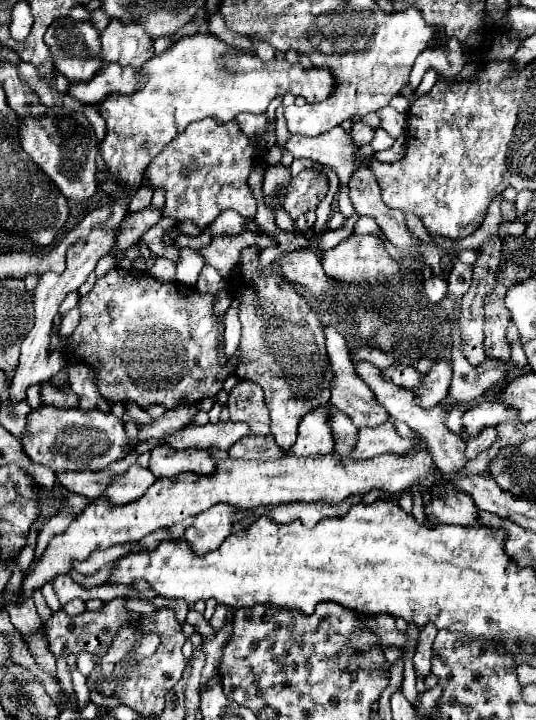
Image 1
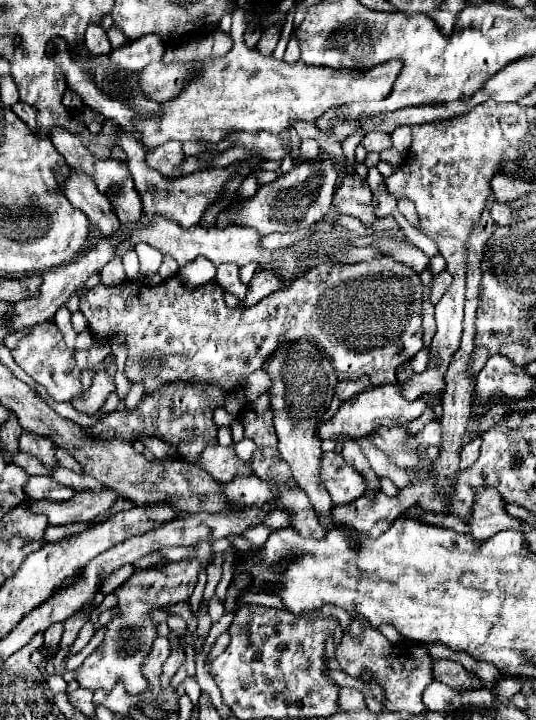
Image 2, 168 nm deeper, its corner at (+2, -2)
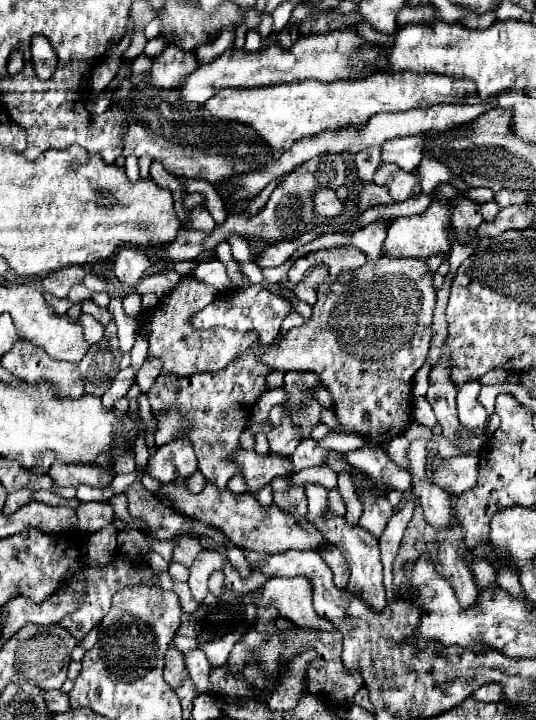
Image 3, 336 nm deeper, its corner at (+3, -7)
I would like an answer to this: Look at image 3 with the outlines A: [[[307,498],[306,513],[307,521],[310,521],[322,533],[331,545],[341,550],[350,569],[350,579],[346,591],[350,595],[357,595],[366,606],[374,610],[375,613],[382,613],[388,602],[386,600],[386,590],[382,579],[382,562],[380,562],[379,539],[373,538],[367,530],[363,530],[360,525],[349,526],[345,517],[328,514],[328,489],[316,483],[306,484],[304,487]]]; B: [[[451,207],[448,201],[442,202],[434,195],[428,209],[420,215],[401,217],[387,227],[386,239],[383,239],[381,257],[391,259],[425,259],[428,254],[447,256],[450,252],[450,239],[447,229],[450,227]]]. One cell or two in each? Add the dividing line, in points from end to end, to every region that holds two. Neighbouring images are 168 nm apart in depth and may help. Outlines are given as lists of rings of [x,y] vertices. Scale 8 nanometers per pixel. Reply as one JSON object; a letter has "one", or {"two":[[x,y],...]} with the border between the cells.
{"A":"one","B":"one"}

